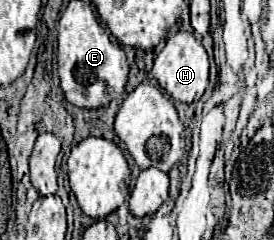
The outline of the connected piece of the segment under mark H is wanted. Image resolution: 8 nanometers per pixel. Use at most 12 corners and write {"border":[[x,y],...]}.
{"border":[[190,32],[166,40],[154,78],[174,100],[200,100],[208,54]]}

